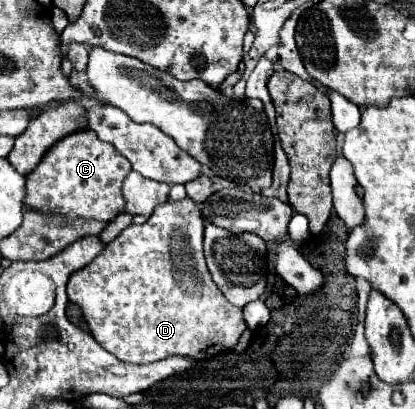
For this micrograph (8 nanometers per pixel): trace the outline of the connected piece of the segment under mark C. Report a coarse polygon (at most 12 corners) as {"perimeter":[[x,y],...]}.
{"perimeter":[[95,131],[27,175],[43,213],[111,221],[129,161]]}

